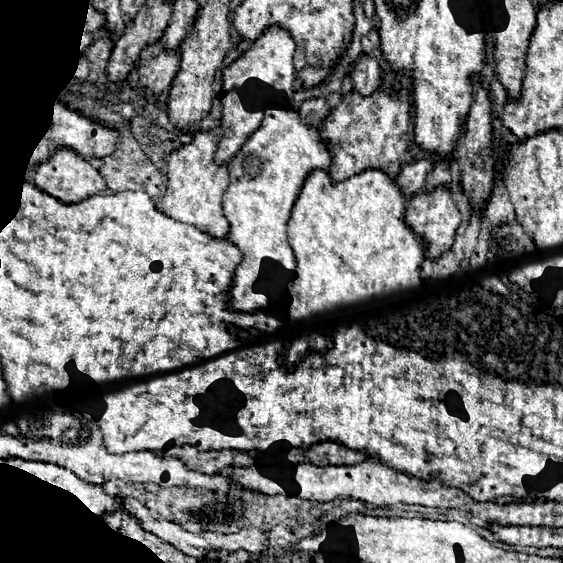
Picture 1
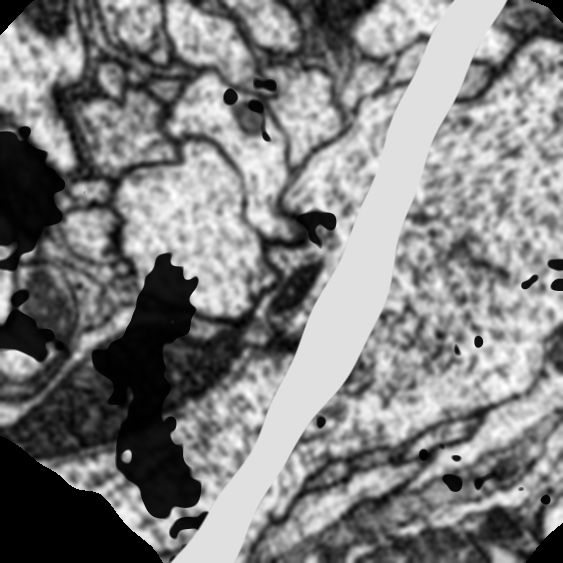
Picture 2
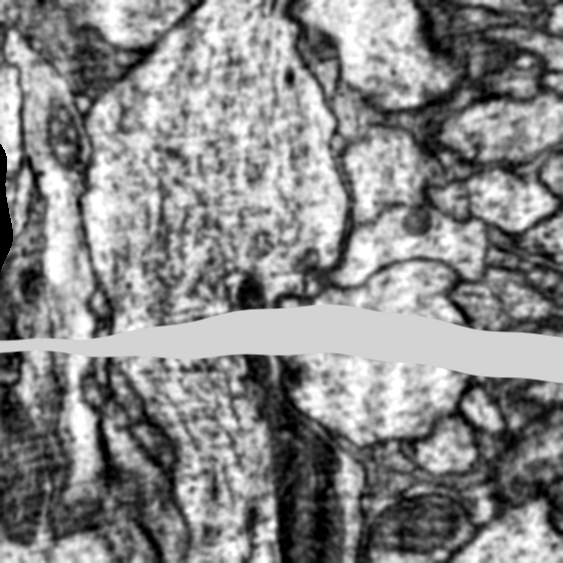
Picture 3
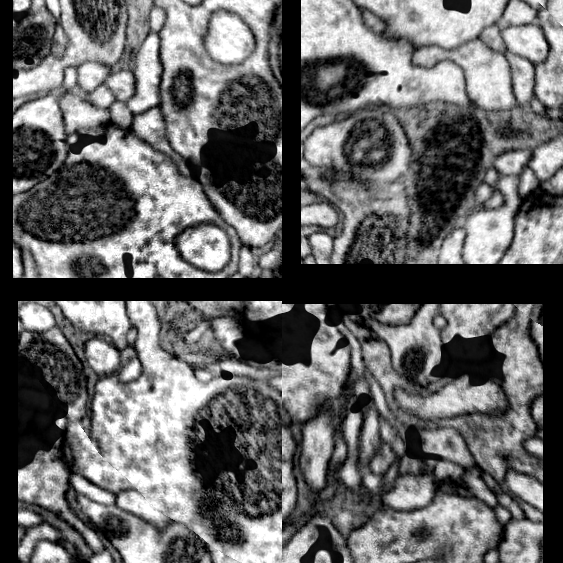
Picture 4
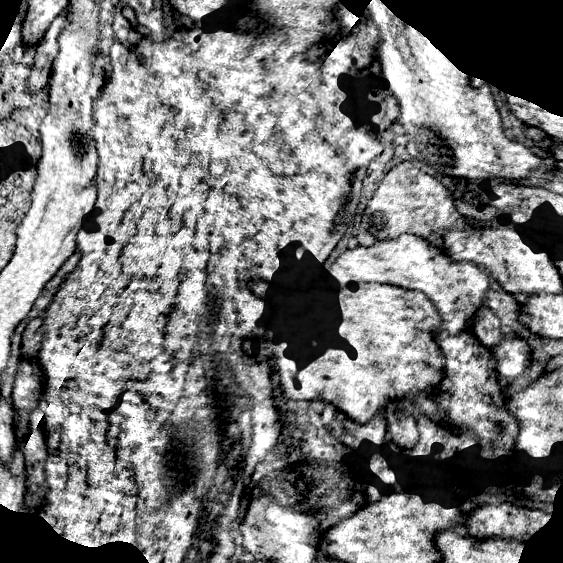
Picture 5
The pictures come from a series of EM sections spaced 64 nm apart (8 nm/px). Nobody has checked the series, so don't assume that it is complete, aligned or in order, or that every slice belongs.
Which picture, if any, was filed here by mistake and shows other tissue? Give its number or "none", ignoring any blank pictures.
4

